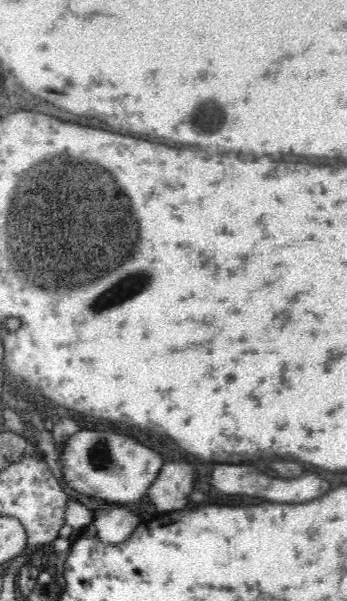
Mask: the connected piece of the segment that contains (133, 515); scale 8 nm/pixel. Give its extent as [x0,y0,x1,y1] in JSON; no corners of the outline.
[93,507,149,546]

